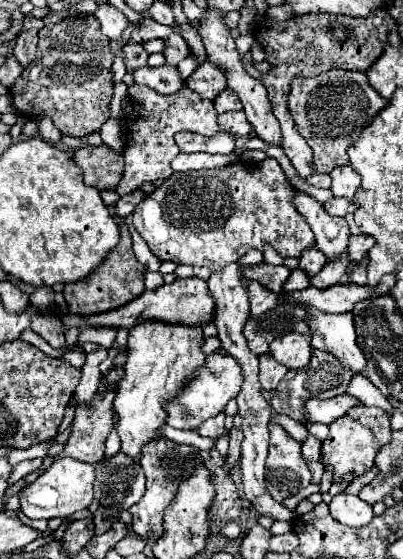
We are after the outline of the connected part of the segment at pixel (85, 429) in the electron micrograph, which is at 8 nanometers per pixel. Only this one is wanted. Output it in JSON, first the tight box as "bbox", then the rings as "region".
{"bbox":[61,369,123,463],"region":[[[109,369],[105,375],[107,393],[95,399],[91,399],[87,405],[77,407],[77,415],[73,421],[73,431],[69,441],[65,443],[65,449],[61,455],[85,461],[85,463],[97,463],[103,459],[105,453],[105,439],[113,429],[113,391],[111,385],[115,385],[123,377],[123,369]]]}

